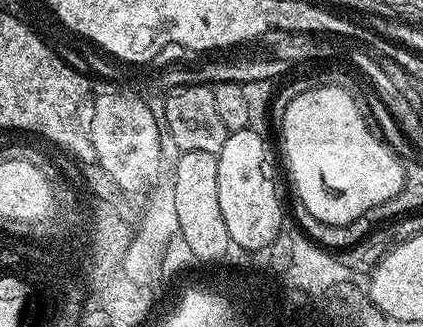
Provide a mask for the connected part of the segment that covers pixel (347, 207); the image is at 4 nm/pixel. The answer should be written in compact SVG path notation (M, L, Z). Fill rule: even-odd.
M320 86L298 95L285 108L279 118L280 137L284 140L284 157L288 160L288 173L296 188L295 200L306 203L306 211L331 227L348 225L351 221L364 219L370 207L378 207L404 186L404 162L385 144L373 130L368 130L356 101L347 88Z

